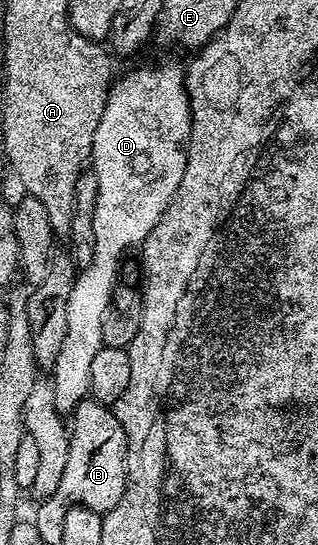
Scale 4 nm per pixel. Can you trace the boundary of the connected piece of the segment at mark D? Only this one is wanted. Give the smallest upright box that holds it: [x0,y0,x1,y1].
[51,64,193,414]

